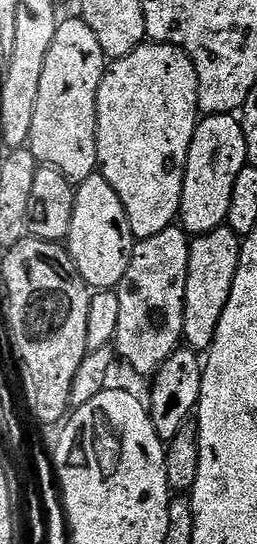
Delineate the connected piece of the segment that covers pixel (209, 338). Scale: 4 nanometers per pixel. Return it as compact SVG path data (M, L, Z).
M226 224L208 234L198 235L191 243L189 252L189 272L185 280L185 320L183 321L183 342L196 352L211 349L217 324L225 304L229 304L229 292L237 276L239 263L240 235L237 235Z

